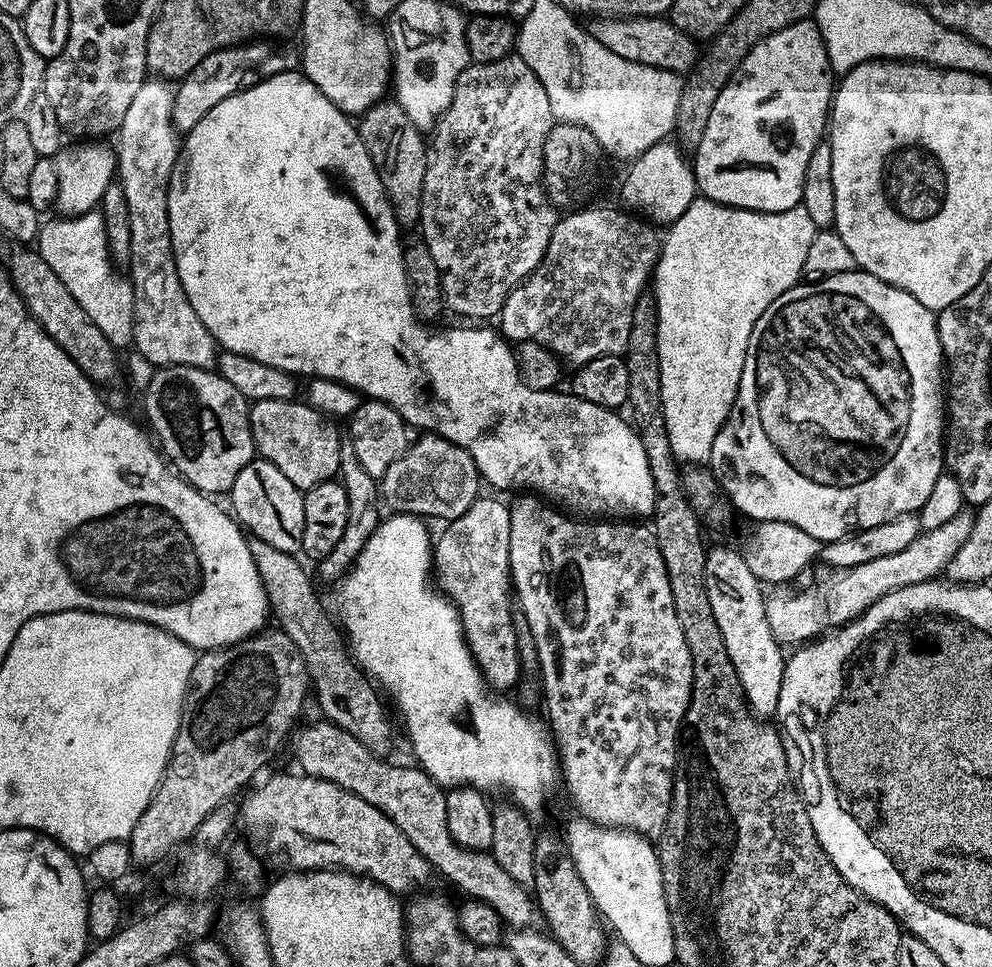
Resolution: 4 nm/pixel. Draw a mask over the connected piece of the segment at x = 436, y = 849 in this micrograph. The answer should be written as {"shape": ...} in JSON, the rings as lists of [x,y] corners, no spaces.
{"shape":[[[323,718],[317,720],[317,724],[308,724],[300,733],[297,731],[296,741],[292,744],[292,752],[303,775],[332,780],[358,794],[358,798],[370,802],[370,806],[382,810],[382,814],[386,814],[386,818],[390,818],[390,822],[410,838],[418,854],[426,857],[439,875],[441,872],[454,887],[461,888],[465,897],[491,906],[509,929],[532,928],[541,923],[540,909],[533,893],[525,885],[514,882],[514,878],[510,878],[510,874],[506,874],[506,870],[502,870],[488,852],[471,852],[450,838],[450,826],[446,826],[445,789],[433,782],[423,768],[388,764],[392,762],[370,754],[358,738],[338,725]]]}

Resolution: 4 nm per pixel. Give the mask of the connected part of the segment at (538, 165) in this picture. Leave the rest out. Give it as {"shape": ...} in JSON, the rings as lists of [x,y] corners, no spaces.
{"shape":[[[510,54],[498,62],[485,64],[469,63],[462,70],[456,83],[454,98],[448,110],[437,118],[430,129],[426,140],[426,176],[422,178],[422,210],[420,211],[419,235],[430,250],[434,263],[438,265],[438,274],[442,282],[442,294],[447,311],[457,312],[460,316],[473,316],[473,321],[484,322],[487,316],[499,317],[506,298],[517,288],[524,279],[541,264],[546,254],[546,246],[550,246],[550,234],[554,234],[554,226],[558,219],[557,205],[549,199],[549,194],[544,184],[543,146],[547,135],[554,125],[554,117],[550,110],[550,98],[546,94],[546,86],[538,82],[538,74],[522,62],[518,54]]]}

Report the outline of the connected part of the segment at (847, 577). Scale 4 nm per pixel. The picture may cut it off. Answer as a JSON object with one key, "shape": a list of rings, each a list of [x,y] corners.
{"shape":[[[965,510],[954,514],[950,522],[945,522],[937,528],[921,531],[910,546],[898,550],[898,554],[890,554],[886,558],[874,558],[874,562],[862,562],[862,566],[849,568],[843,573],[840,582],[832,588],[844,600],[852,600],[857,613],[867,610],[874,602],[878,602],[886,594],[894,590],[902,590],[902,586],[914,586],[918,582],[937,579],[947,569],[950,558],[958,554],[962,542],[970,538],[973,513]]]}

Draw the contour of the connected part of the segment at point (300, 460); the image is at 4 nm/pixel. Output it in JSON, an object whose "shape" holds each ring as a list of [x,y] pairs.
{"shape":[[[295,400],[251,401],[248,417],[254,434],[257,453],[269,460],[294,486],[307,490],[322,482],[333,479],[340,471],[341,429],[336,429],[337,421],[324,415],[307,402]]]}

